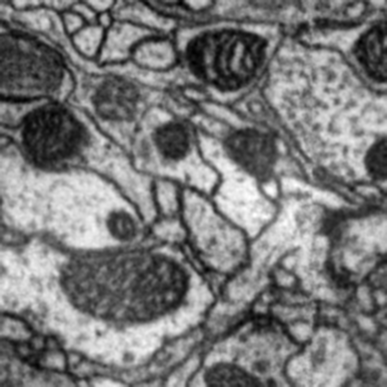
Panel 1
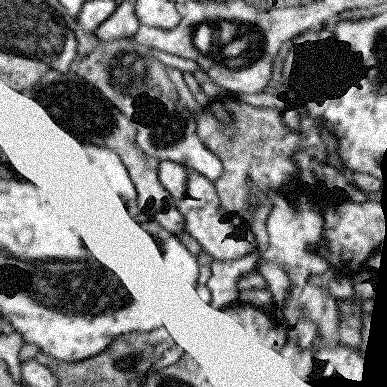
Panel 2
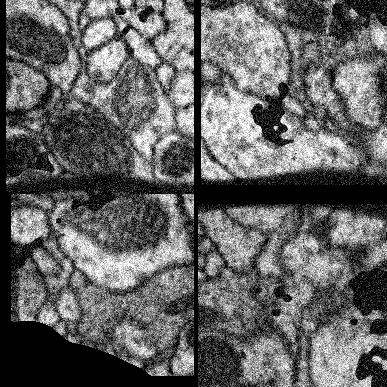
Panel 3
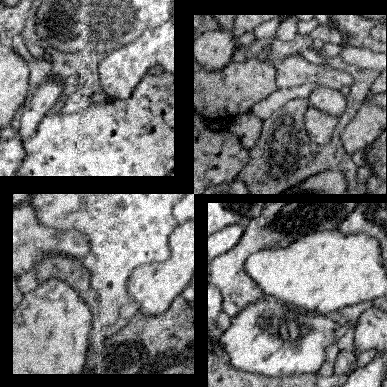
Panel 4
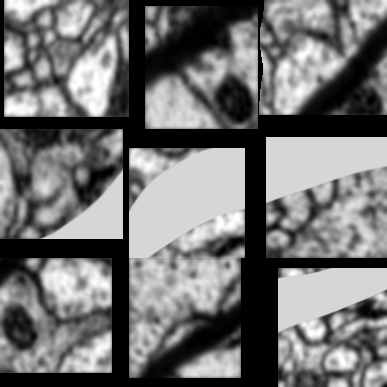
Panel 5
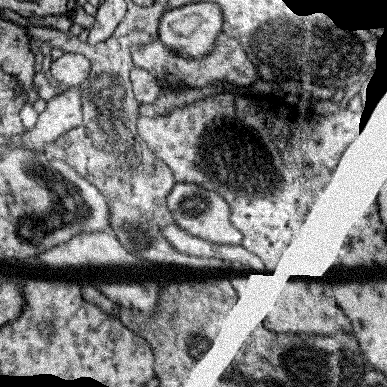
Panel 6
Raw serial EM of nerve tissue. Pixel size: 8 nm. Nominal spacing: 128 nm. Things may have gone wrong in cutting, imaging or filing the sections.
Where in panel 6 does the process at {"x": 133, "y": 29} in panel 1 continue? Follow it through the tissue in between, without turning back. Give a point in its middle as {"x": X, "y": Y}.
{"x": 63, "y": 113}

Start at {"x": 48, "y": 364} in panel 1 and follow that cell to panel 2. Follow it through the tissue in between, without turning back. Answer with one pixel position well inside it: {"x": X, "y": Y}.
{"x": 8, "y": 347}

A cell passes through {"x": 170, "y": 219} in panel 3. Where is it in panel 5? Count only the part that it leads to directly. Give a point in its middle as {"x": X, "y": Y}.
{"x": 71, "y": 284}

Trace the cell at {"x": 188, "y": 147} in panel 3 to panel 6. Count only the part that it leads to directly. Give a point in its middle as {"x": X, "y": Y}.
{"x": 199, "y": 211}

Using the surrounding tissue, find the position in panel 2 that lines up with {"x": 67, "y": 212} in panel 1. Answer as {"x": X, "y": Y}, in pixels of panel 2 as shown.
{"x": 26, "y": 216}

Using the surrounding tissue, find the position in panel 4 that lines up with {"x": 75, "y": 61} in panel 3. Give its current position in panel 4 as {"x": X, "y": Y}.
{"x": 346, "y": 125}

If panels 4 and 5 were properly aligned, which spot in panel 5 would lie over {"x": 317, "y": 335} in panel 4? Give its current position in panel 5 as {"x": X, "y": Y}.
{"x": 30, "y": 41}

